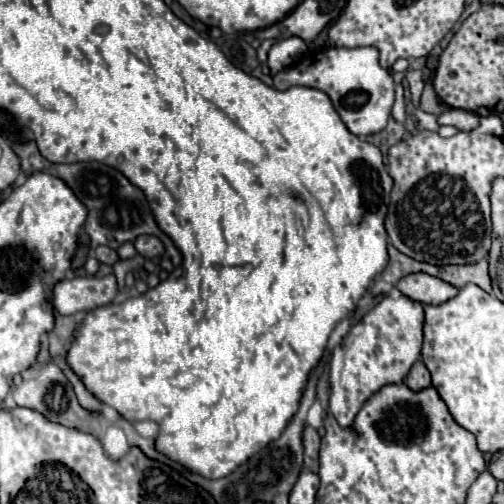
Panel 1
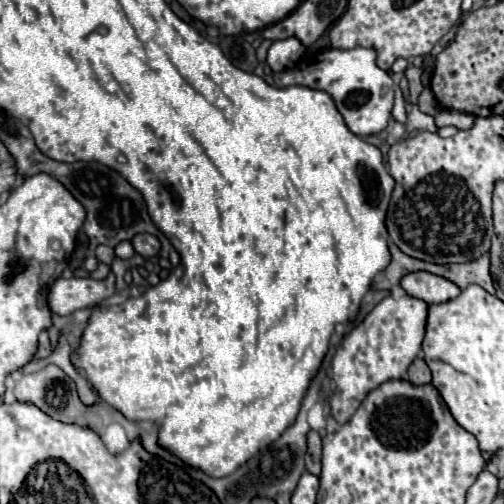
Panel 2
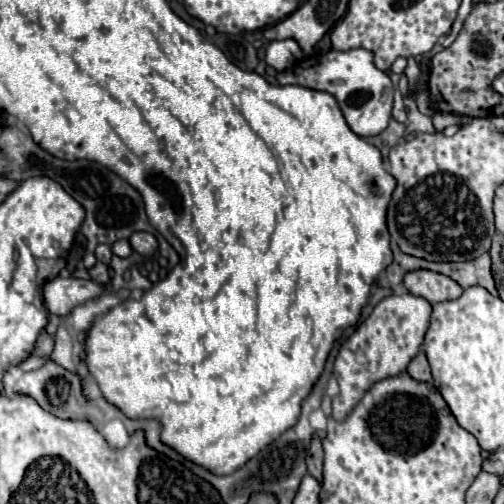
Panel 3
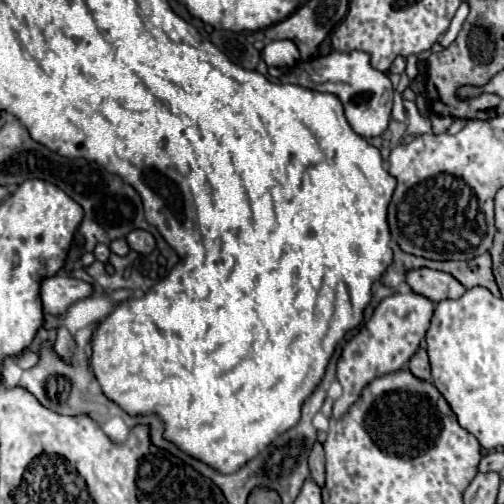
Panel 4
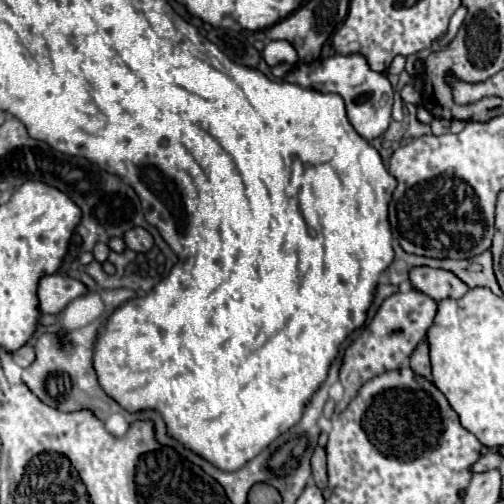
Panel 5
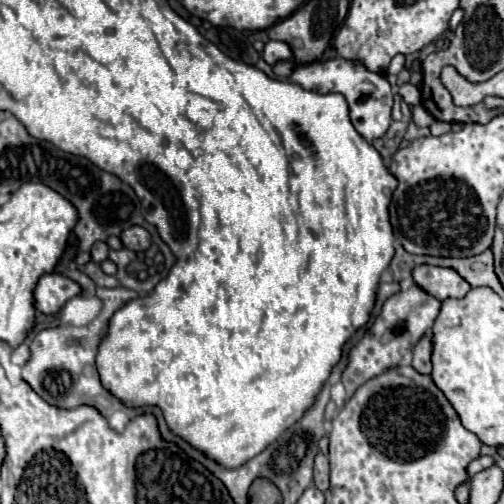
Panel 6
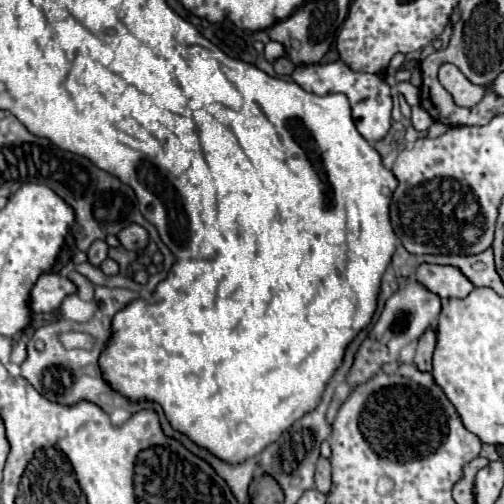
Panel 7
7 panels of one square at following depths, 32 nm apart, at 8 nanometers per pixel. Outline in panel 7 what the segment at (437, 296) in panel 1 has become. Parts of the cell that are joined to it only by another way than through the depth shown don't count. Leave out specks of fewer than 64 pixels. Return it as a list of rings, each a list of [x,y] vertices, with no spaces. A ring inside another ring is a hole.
[[[420,264],[416,270],[416,280],[440,298],[464,298],[474,290],[470,280],[454,266]]]

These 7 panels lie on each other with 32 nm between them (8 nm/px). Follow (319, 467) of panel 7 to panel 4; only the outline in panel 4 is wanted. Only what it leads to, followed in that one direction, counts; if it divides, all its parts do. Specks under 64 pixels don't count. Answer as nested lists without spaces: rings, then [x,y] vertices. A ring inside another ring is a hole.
[[[318,440],[312,446],[312,452],[308,456],[308,468],[310,468],[310,476],[314,478],[314,482],[318,486],[324,486],[324,450]]]

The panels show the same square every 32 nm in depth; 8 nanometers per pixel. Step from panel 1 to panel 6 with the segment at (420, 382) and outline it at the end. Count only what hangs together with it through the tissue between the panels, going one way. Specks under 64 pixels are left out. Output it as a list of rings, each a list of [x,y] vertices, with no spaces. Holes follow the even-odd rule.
[[[426,334],[414,348],[414,358],[412,358],[412,368],[420,374],[430,376],[432,364],[430,364],[430,350],[432,350],[432,342],[430,342],[430,334]]]

